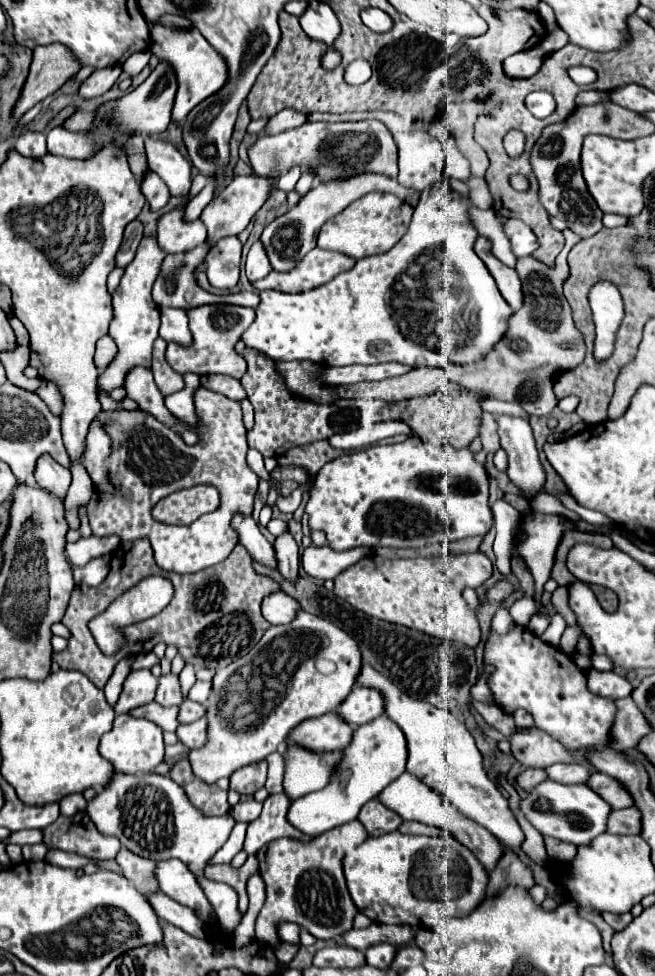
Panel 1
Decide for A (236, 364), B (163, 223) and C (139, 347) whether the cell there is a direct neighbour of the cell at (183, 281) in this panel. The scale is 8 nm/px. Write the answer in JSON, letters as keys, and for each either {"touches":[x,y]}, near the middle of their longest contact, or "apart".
{"A":{"touches":[222,303]},"B":{"touches":[186,251]},"C":{"touches":[155,281]}}

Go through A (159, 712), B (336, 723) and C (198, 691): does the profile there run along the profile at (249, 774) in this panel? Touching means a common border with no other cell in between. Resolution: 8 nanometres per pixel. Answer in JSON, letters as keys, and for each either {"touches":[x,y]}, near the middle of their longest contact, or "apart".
{"A":"apart","B":"apart","C":"apart"}

